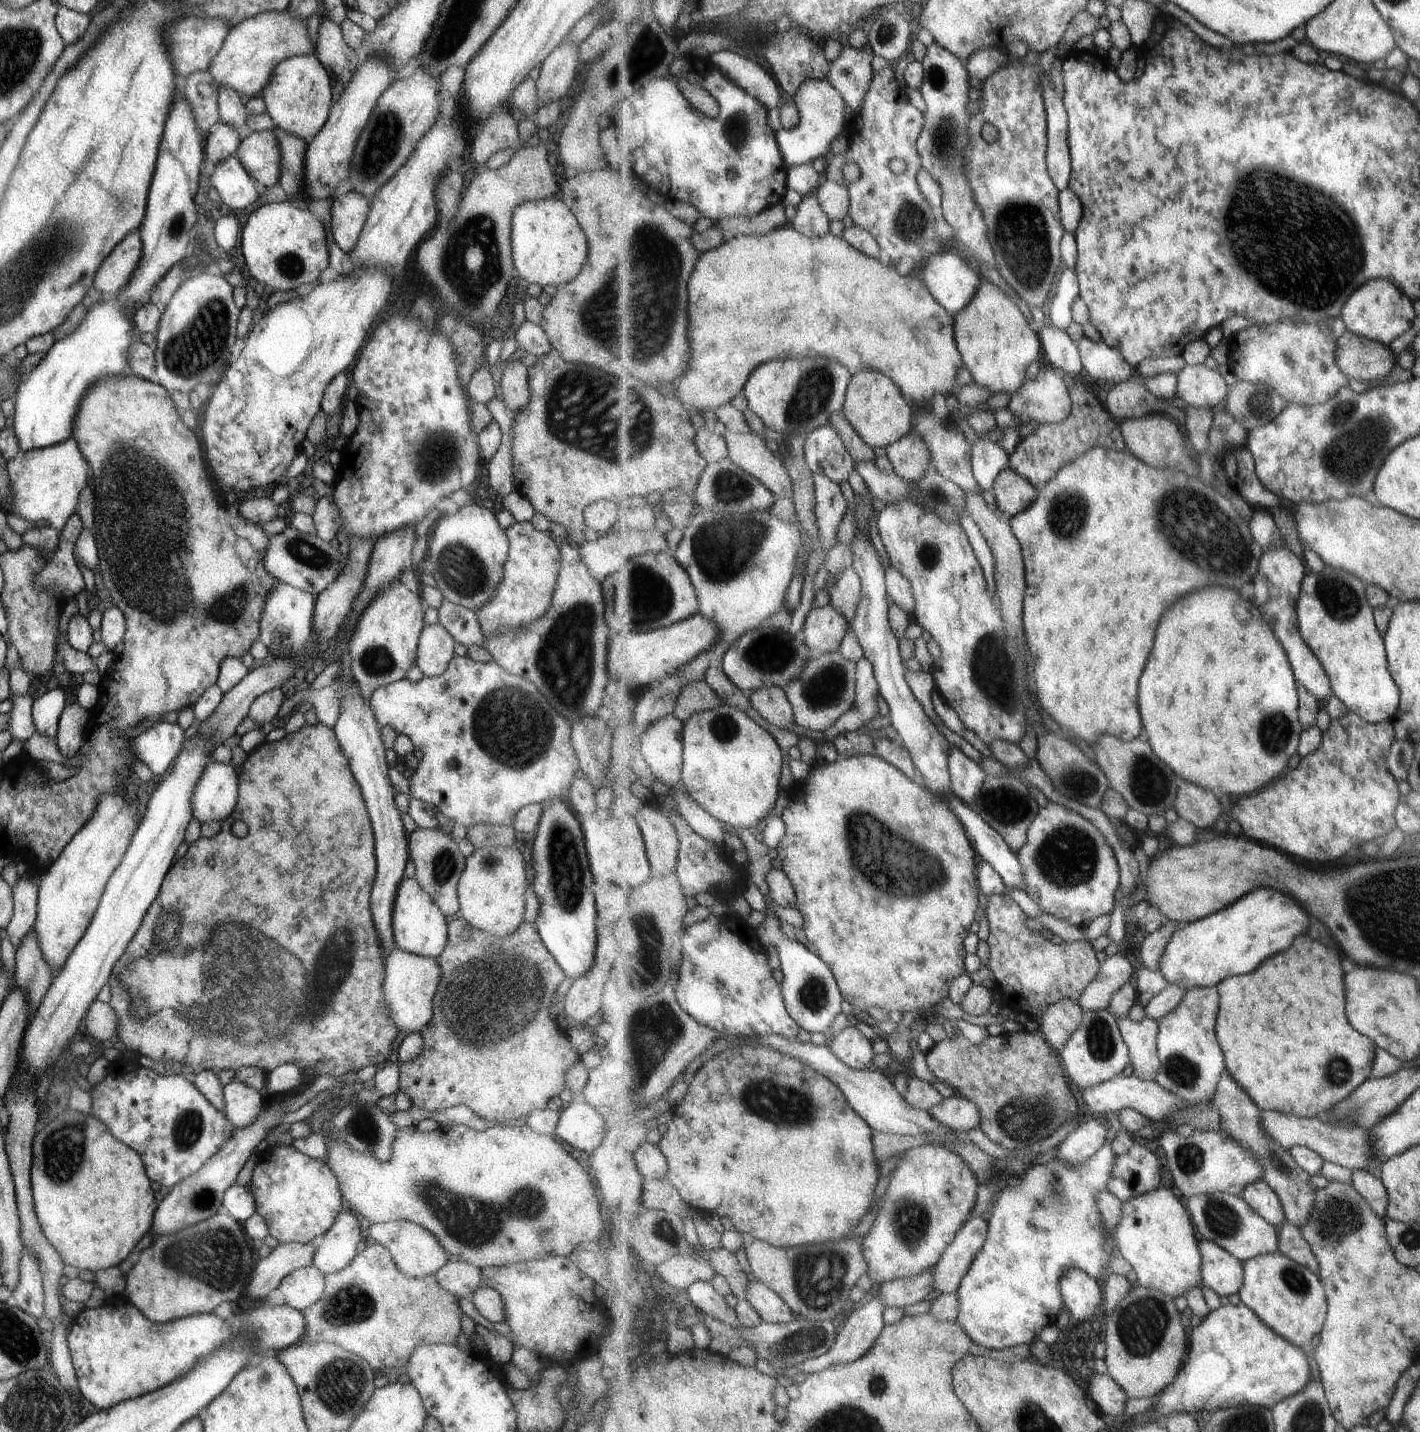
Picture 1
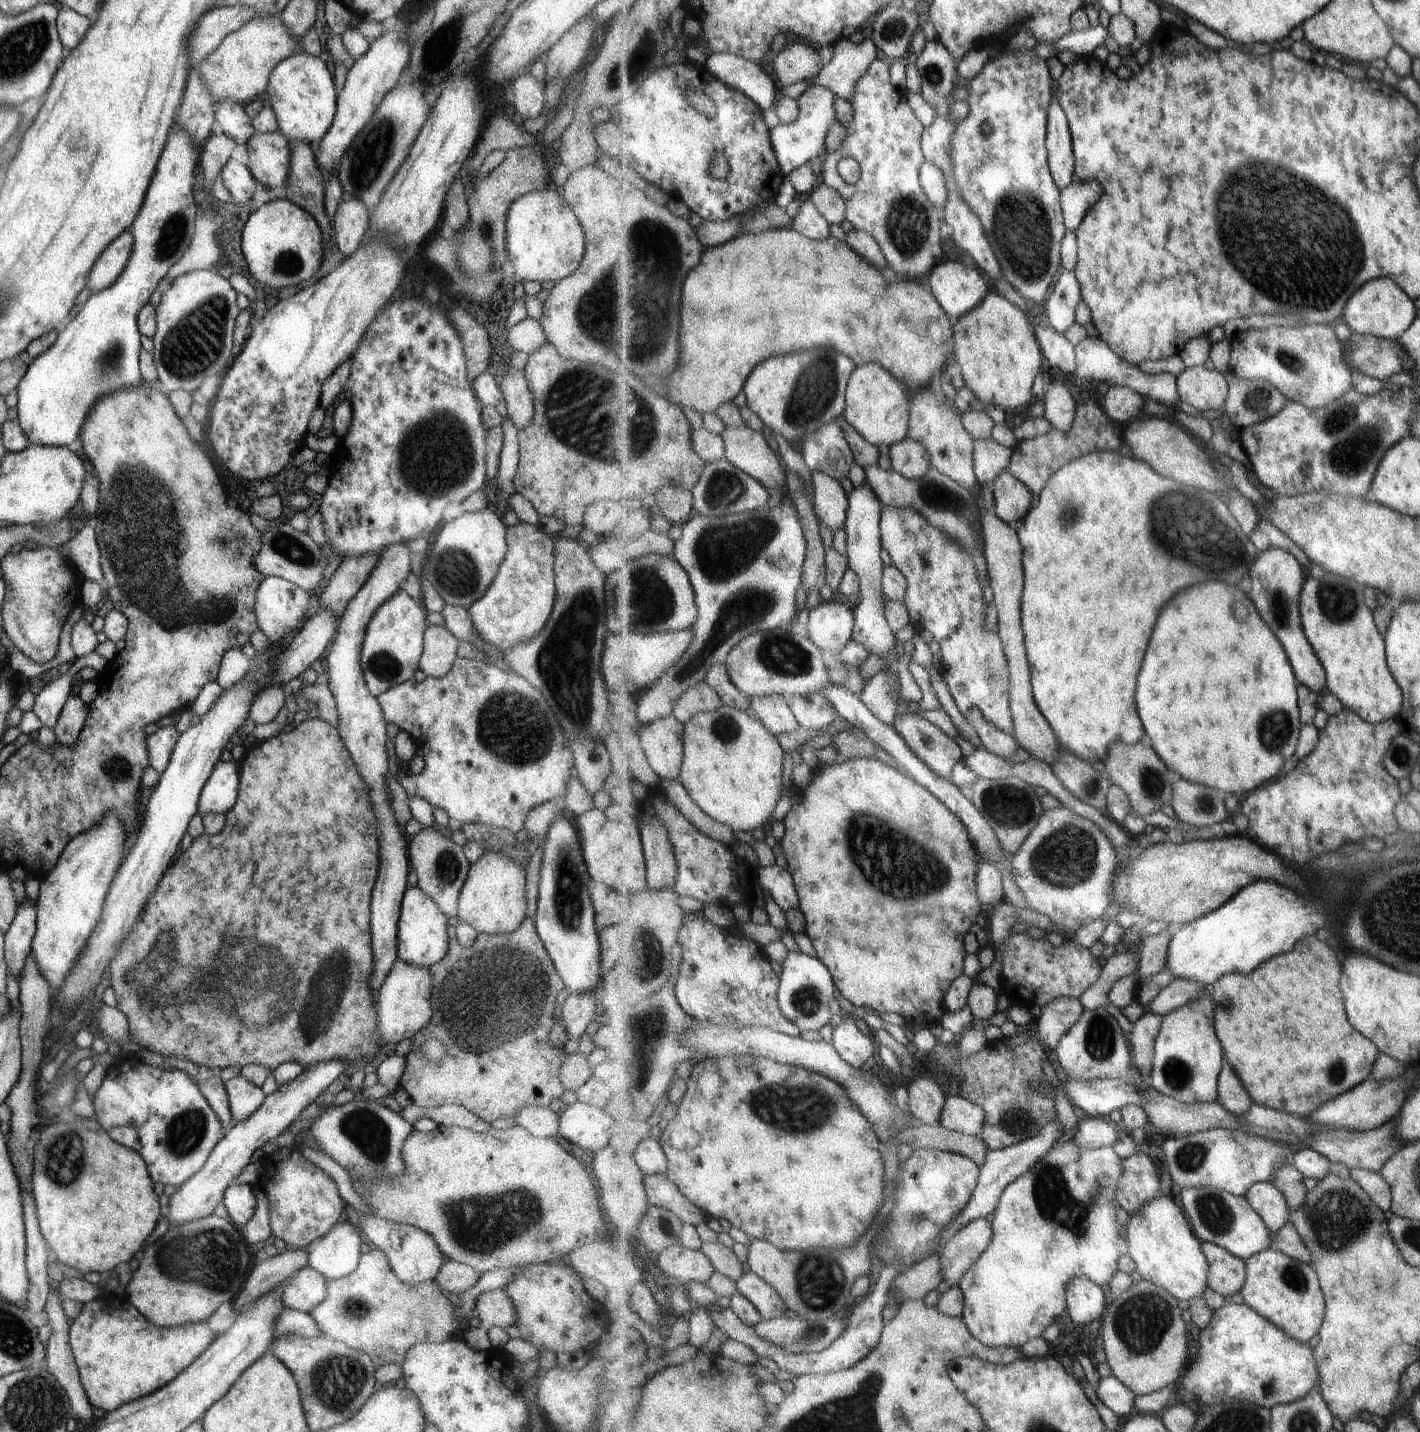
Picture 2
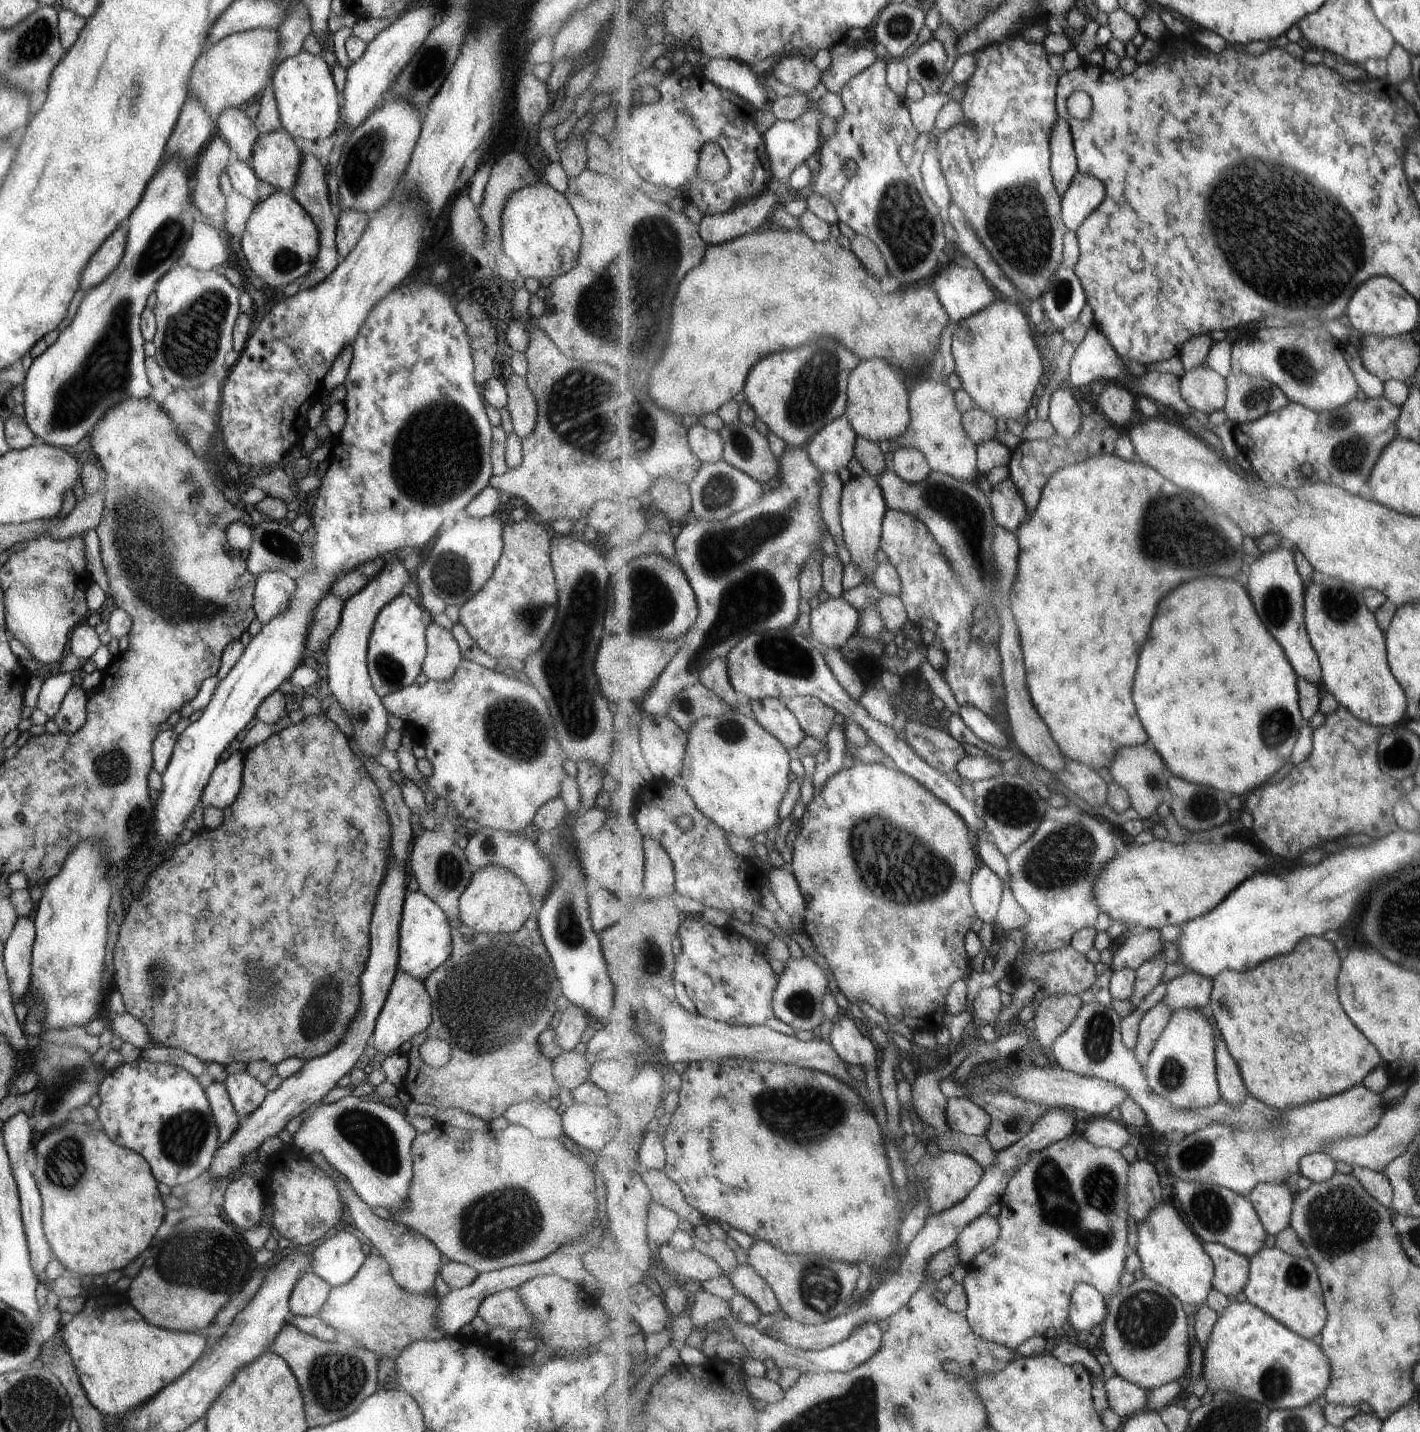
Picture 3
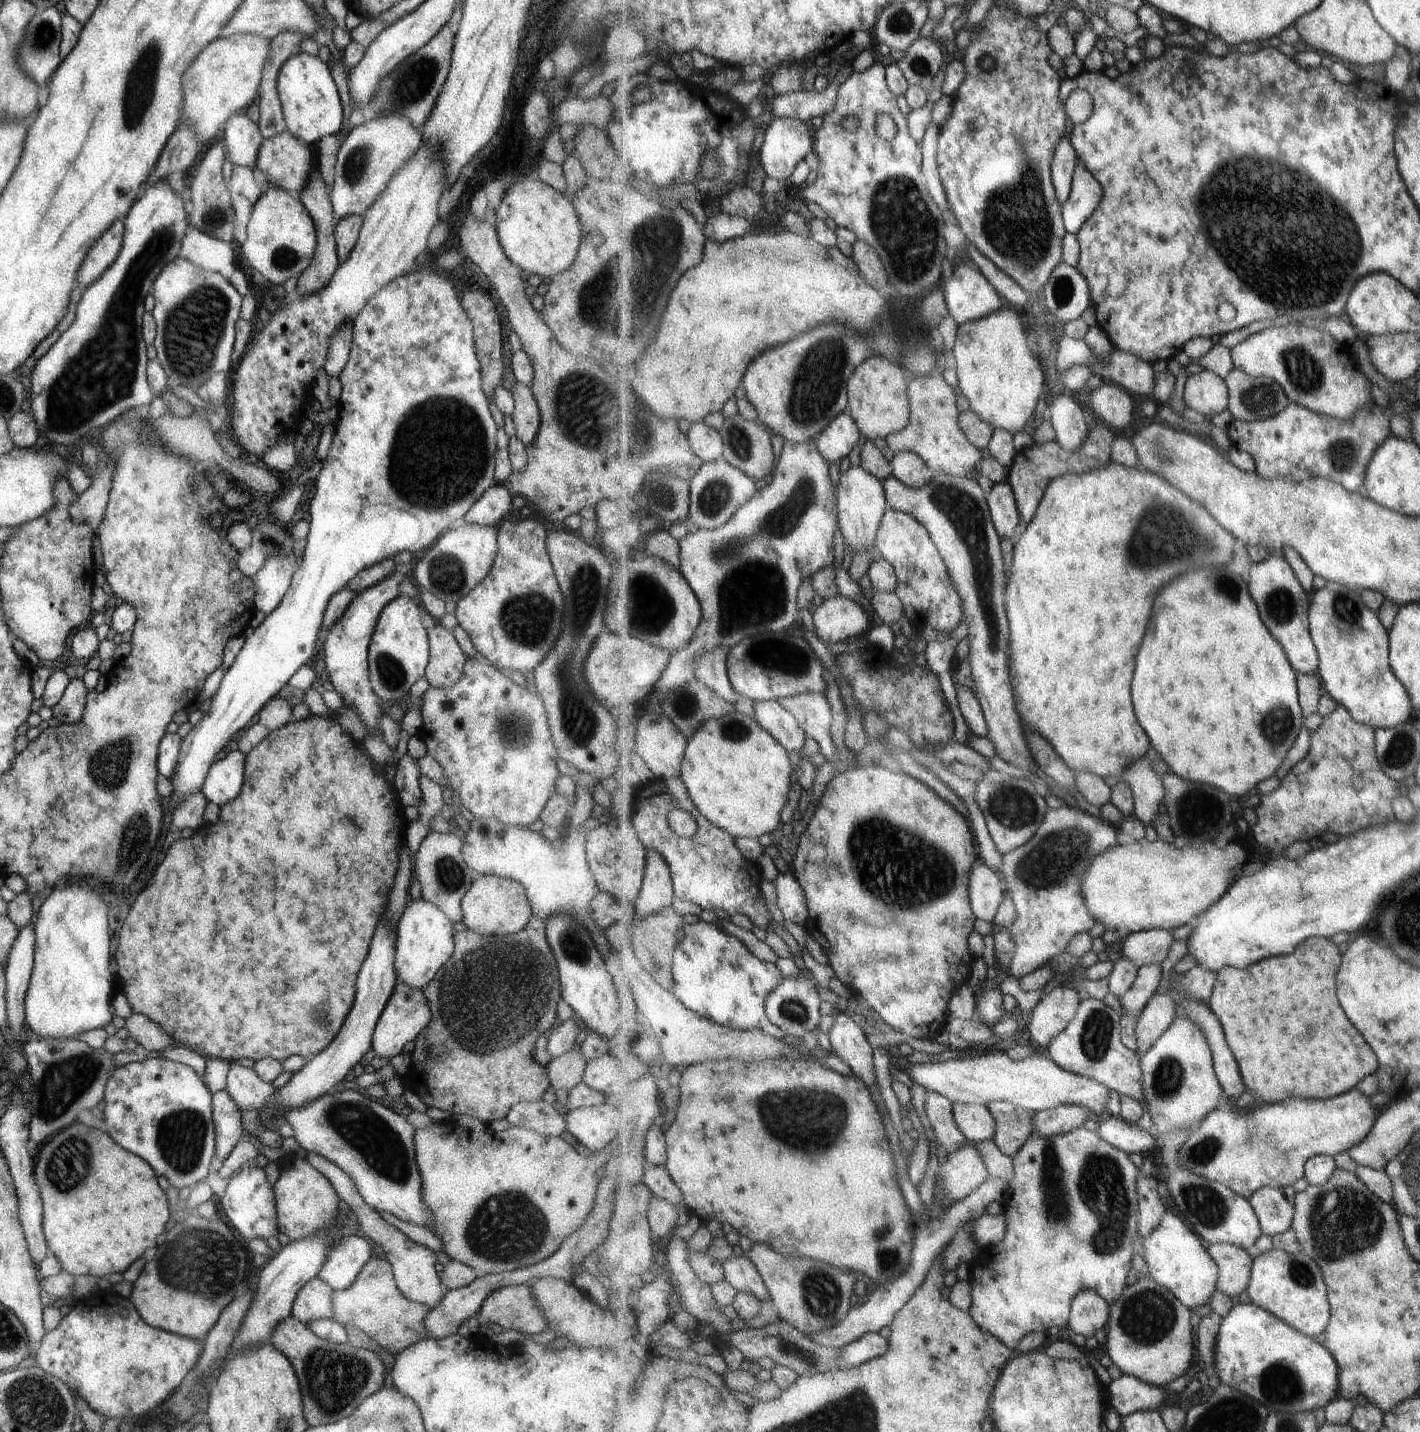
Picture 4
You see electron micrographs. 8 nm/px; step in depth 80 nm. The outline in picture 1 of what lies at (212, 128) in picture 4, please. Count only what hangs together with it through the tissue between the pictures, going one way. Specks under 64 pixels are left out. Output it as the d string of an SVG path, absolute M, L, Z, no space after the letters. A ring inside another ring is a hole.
M287 8L281 11L266 11L229 28L220 50L208 63L207 70L217 88L231 88L245 99L260 93L279 62L291 56L313 53L314 46L303 19L288 14Z

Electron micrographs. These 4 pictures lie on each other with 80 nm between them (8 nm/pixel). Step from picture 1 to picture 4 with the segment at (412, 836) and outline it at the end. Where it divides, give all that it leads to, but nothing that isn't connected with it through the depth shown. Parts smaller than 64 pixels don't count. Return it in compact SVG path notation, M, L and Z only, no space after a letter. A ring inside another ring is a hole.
M430 831L421 840L412 858L413 872L420 884L420 896L437 906L452 923L462 920L461 897L478 875L478 872L470 869L462 859L460 840L459 833Z

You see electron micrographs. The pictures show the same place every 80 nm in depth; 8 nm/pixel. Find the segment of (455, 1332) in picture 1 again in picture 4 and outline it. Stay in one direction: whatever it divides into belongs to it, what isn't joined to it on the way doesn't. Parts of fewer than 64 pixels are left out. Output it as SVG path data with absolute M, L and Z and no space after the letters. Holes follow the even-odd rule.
M380 1256L369 1257L347 1288L332 1291L330 1304L331 1319L350 1331L362 1330L377 1346L393 1356L410 1344L427 1338L423 1321L430 1308L405 1298L398 1291L390 1264Z

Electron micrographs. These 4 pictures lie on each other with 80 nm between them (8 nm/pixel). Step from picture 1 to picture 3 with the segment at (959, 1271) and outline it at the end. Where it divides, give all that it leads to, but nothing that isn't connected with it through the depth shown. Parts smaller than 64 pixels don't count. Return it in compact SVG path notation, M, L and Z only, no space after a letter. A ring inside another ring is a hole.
M996 1213L984 1214L969 1224L956 1240L960 1250L960 1265L969 1269L976 1256L990 1249L999 1235L1000 1226Z

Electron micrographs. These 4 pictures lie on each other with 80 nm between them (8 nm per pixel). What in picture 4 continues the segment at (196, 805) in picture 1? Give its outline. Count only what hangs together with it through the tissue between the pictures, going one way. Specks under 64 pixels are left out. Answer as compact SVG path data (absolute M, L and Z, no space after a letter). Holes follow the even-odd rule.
M233 750L225 758L213 762L200 791L210 803L217 806L227 804L241 790L244 774L244 754Z

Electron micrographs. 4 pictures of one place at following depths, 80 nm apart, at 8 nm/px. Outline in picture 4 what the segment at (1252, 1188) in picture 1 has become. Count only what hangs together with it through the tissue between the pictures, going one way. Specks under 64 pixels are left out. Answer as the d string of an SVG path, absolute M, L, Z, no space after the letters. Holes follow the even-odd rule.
M1291 1185L1283 1188L1263 1187L1249 1199L1265 1234L1276 1235L1292 1228L1296 1211L1296 1194Z

